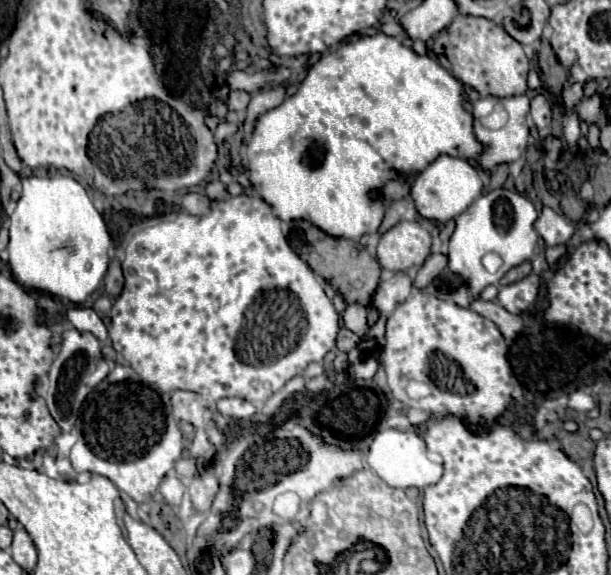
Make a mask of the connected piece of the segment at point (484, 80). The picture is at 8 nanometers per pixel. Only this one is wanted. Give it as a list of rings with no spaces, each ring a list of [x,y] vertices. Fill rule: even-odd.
[[[456,16],[450,26],[442,32],[442,44],[446,46],[444,54],[436,54],[444,68],[448,68],[460,82],[478,90],[480,96],[516,96],[528,90],[526,78],[530,62],[518,44],[502,26],[490,20],[474,16]]]

